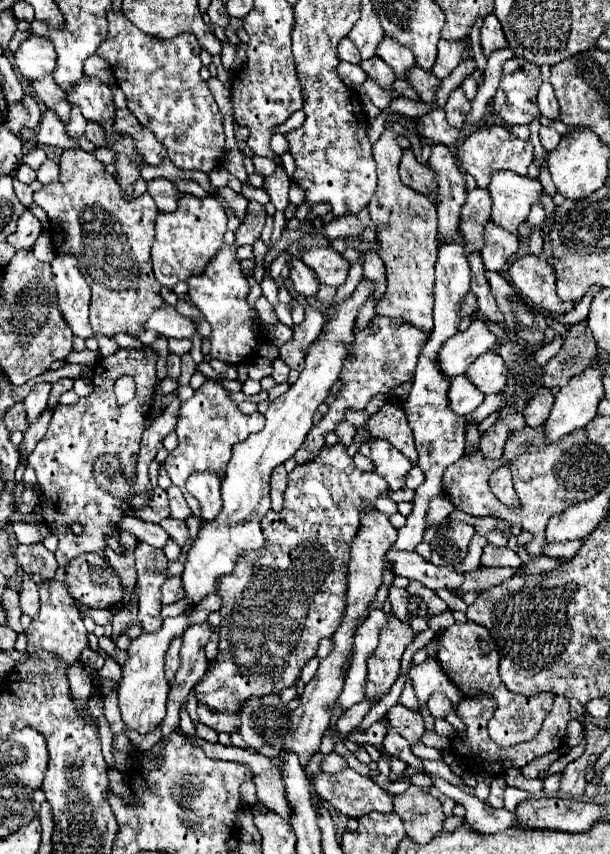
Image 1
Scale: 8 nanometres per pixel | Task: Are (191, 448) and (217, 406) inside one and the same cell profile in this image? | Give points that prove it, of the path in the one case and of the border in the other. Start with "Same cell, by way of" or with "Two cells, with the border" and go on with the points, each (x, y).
Same cell, by way of (195, 454), (198, 433)

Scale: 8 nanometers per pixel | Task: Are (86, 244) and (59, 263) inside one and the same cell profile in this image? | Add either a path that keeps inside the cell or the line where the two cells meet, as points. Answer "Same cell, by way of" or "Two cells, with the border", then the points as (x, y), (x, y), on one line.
Two cells, with the border (56, 253), (75, 255), (78, 260), (79, 270), (91, 285), (90, 323), (93, 332), (97, 332), (97, 334)

